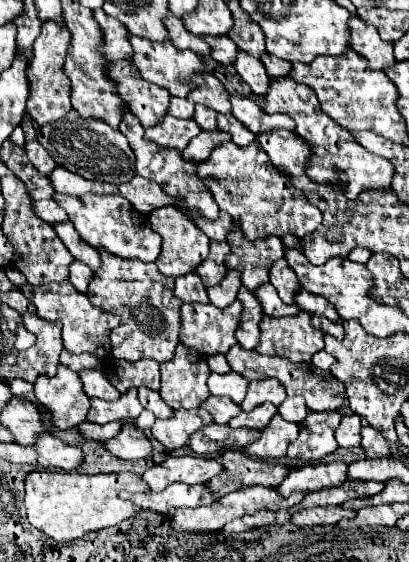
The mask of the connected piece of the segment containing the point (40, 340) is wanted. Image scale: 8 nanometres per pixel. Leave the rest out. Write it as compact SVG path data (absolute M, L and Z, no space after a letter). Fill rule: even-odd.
M27 314L23 316L23 324L29 332L37 336L35 344L21 352L17 356L17 366L19 368L33 368L39 374L53 376L59 366L59 354L63 350L61 342L61 324L53 324L47 320L41 320L37 314Z

